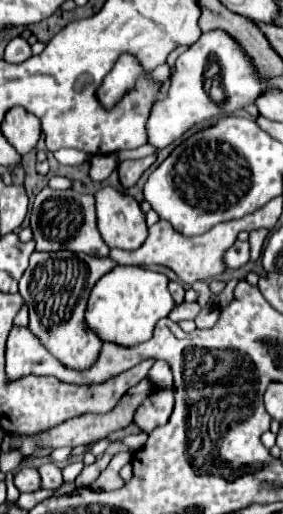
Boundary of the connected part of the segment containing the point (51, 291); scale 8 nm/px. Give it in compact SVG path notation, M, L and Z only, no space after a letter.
M33 251L31 263L19 279L19 293L29 307L29 329L43 341L51 355L73 369L93 365L99 355L101 339L85 321L85 307L91 287L113 269L111 257L93 257L75 251Z

